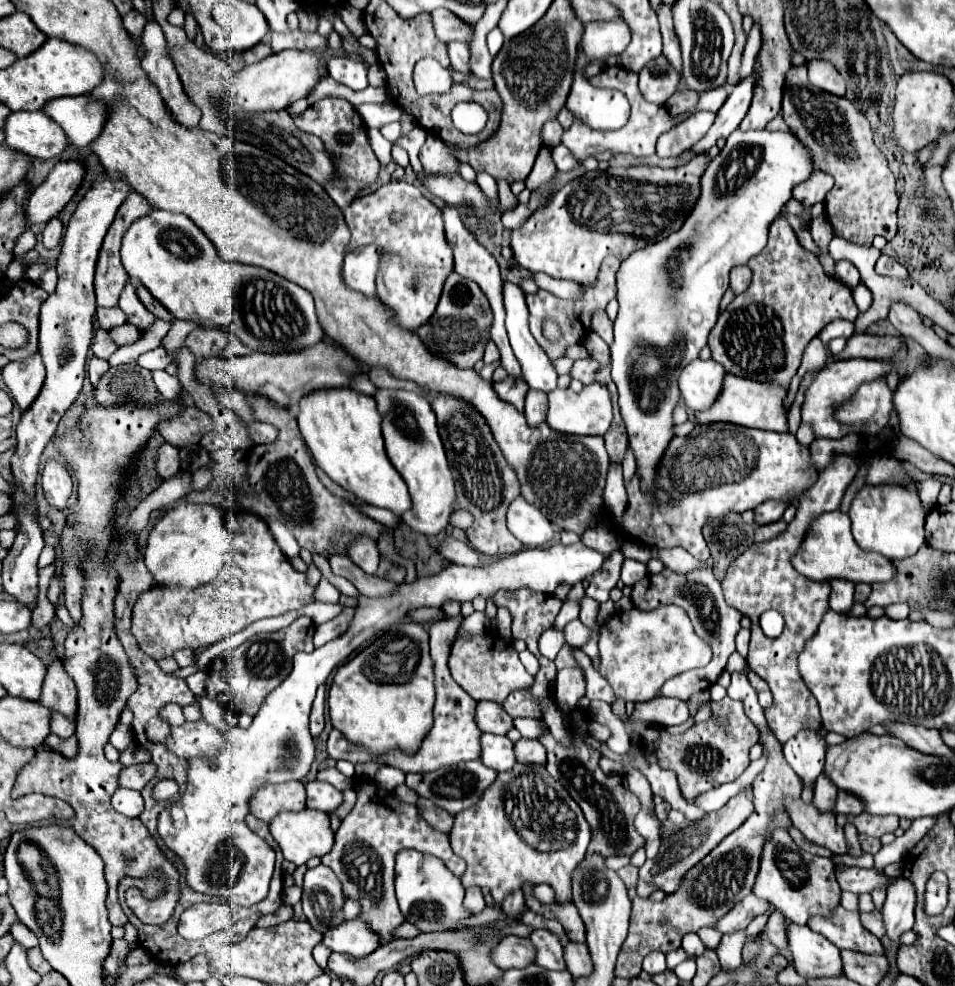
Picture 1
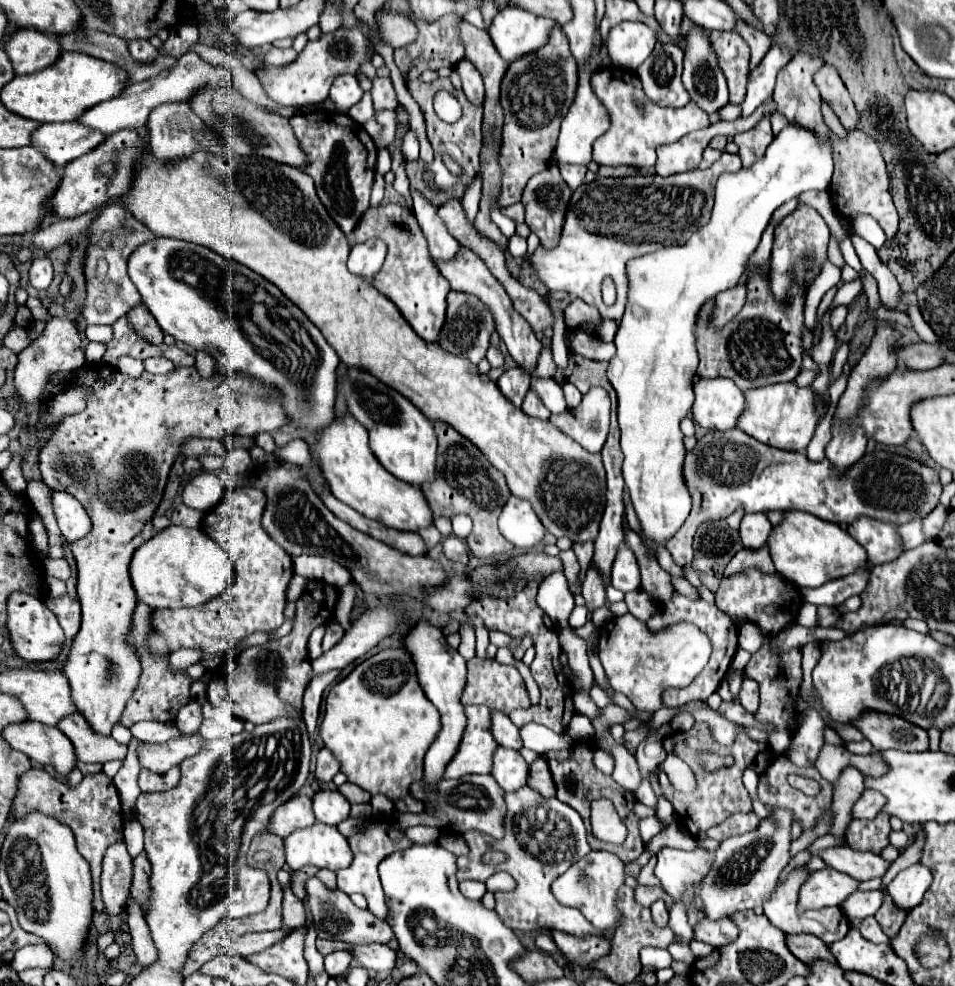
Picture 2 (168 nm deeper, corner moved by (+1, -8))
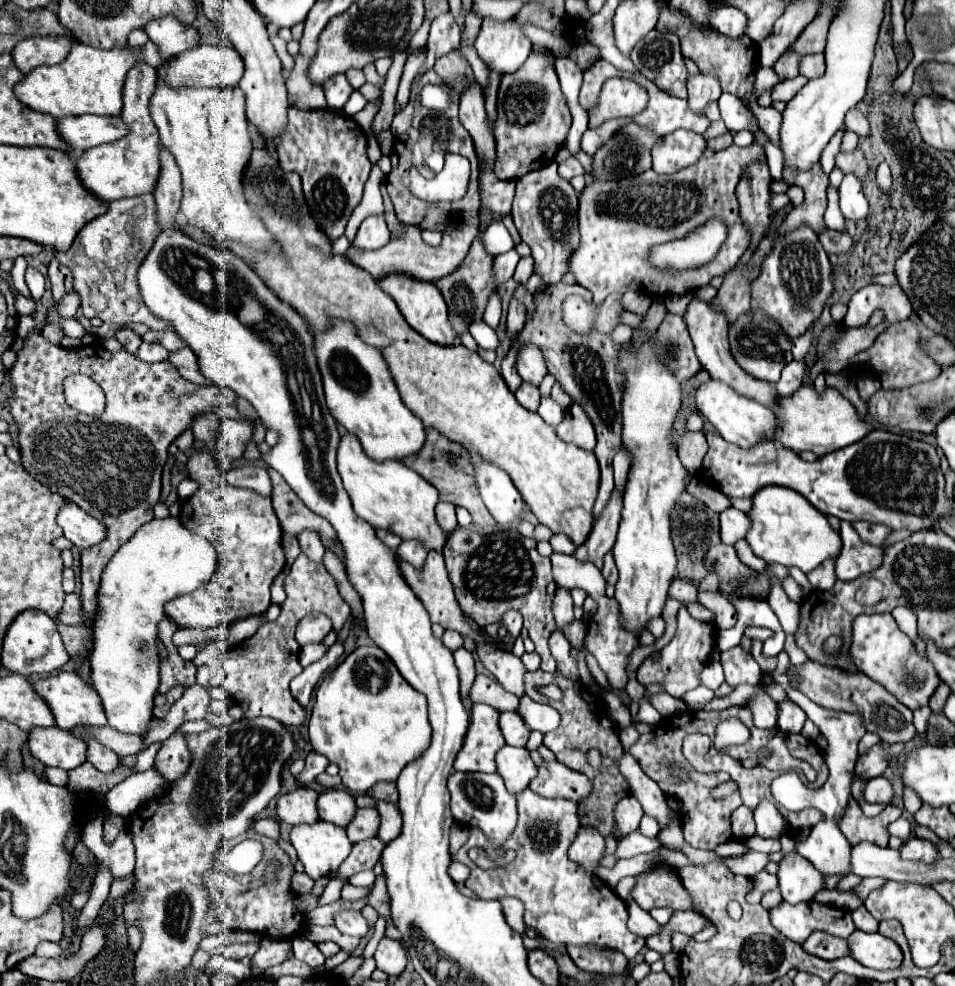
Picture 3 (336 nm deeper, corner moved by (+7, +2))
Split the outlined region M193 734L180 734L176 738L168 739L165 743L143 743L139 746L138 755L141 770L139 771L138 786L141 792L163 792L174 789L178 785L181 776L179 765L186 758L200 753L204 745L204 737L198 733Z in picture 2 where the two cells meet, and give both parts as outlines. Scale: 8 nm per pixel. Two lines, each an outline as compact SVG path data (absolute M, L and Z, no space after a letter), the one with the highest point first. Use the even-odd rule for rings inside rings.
M180 734L176 738L168 739L165 743L143 743L139 746L139 765L154 773L163 774L179 766L186 758L200 753L204 745L204 737Z
M174 766L166 773L159 774L141 768L138 777L138 786L141 792L163 792L174 789L178 785L181 772L179 766Z

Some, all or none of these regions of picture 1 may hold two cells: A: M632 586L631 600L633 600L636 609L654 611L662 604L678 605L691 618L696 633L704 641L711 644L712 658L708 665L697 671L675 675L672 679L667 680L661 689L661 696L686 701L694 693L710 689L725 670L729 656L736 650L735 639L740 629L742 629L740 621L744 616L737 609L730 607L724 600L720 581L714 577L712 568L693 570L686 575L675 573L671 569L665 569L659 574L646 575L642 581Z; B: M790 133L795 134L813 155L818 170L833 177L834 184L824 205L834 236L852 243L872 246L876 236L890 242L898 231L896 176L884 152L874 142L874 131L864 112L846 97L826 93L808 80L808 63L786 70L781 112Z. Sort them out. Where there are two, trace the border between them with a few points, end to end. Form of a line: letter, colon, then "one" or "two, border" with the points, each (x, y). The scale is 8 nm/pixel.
A: one
B: one

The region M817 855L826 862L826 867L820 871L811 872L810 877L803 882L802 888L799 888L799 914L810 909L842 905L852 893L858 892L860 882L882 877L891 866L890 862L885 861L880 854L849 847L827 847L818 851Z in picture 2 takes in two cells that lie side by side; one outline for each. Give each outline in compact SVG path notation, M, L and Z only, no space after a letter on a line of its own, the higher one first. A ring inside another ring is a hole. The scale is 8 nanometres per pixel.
M827 847L818 854L827 867L847 873L858 882L866 882L885 875L891 865L880 854L849 847Z
M832 867L811 872L802 888L799 888L798 913L842 905L852 893L858 892L858 885L860 882L853 877Z

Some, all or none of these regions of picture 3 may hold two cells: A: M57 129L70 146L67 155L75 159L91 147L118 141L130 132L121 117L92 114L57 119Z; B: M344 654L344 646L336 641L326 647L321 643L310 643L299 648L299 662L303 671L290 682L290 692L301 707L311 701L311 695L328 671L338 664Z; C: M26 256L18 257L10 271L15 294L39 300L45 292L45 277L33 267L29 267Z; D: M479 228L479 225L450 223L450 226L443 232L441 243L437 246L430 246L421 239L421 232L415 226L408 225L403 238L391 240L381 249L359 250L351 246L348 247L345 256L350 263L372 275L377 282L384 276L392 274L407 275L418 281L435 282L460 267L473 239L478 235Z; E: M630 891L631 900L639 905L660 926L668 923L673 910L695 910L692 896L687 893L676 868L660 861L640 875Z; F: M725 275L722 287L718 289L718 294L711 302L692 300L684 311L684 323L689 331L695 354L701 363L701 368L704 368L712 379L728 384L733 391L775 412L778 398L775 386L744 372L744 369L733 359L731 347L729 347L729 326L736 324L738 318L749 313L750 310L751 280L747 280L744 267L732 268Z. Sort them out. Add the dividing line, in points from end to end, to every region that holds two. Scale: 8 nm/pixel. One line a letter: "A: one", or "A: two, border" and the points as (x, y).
A: one
B: two, border (327, 648), (316, 660), (303, 668)
C: two, border (28, 267), (24, 272), (24, 281), (30, 295)
D: one
E: two, border (673, 909), (671, 907), (654, 907), (646, 913)
F: two, border (711, 302), (709, 305), (714, 310), (719, 311), (729, 325)

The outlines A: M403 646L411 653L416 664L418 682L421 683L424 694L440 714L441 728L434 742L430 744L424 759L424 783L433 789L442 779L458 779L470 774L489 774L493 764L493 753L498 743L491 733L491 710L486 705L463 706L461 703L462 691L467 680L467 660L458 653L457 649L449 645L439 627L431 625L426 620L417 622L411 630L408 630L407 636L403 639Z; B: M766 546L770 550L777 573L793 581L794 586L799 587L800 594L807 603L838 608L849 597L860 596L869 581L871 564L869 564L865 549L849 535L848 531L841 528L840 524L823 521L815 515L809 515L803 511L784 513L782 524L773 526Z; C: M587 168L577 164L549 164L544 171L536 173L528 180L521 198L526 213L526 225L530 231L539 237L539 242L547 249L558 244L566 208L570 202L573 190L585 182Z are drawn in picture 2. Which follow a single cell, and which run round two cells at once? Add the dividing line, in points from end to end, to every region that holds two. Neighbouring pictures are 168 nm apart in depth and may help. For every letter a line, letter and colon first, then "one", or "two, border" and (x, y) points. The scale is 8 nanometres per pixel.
A: two, border (464, 706), (465, 727), (453, 756), (443, 769), (443, 778)
B: two, border (868, 571), (862, 569), (828, 580), (817, 587), (803, 586), (799, 588)
C: two, border (557, 165), (561, 179), (572, 190)

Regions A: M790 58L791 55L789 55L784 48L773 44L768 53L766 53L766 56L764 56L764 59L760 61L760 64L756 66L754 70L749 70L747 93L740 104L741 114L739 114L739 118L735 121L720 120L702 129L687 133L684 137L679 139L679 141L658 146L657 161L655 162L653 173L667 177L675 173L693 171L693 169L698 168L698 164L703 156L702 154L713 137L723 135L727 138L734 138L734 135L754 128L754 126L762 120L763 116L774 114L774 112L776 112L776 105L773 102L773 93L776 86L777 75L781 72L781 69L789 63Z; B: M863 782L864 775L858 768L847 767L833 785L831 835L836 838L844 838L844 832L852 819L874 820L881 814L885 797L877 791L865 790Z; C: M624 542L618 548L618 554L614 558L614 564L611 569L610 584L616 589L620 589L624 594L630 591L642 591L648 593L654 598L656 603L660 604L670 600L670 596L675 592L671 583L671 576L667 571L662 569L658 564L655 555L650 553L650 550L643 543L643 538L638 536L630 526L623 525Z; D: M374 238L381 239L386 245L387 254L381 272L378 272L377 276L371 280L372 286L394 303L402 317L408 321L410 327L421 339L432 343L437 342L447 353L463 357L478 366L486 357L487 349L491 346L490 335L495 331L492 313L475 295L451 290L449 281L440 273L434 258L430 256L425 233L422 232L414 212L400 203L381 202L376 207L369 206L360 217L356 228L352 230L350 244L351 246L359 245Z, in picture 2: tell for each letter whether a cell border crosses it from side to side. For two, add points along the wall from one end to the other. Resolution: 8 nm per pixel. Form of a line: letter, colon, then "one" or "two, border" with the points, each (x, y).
A: two, border (772, 99), (770, 98), (762, 102), (748, 116), (739, 118)
B: two, border (865, 790), (850, 808), (850, 814), (853, 818)
C: two, border (625, 541), (625, 544), (635, 556), (640, 574), (641, 588)
D: two, border (450, 289), (446, 296), (444, 319), (436, 339), (437, 341)

